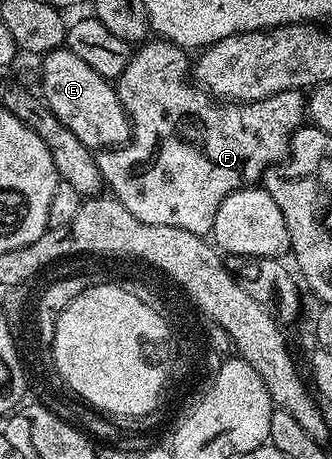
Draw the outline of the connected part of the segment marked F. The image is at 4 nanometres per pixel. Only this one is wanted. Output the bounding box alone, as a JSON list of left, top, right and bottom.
[97,37,307,237]

